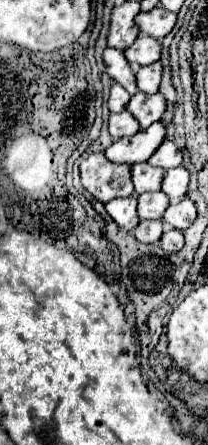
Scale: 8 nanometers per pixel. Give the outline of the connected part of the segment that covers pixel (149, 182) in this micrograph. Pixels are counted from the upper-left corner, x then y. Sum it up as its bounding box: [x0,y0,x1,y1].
[132,163,164,195]

